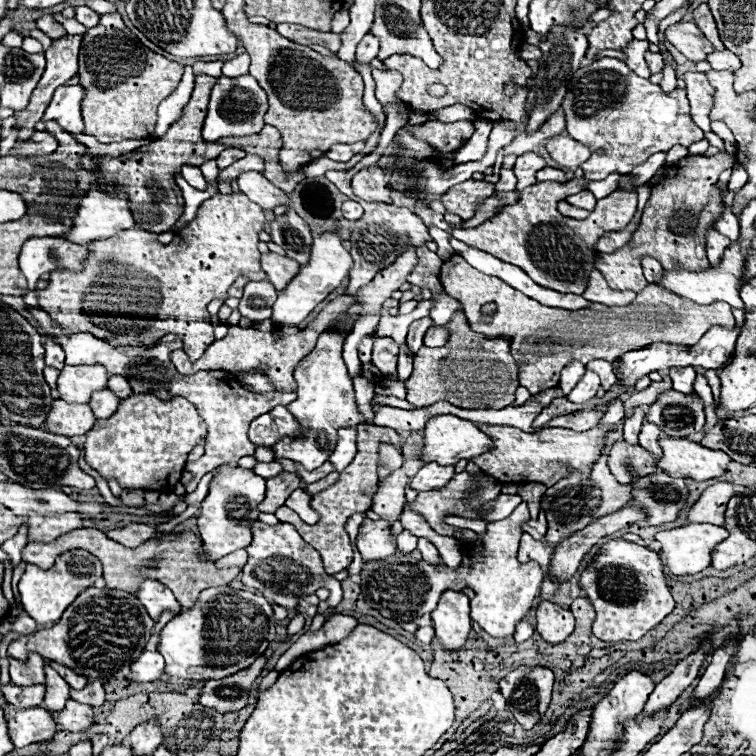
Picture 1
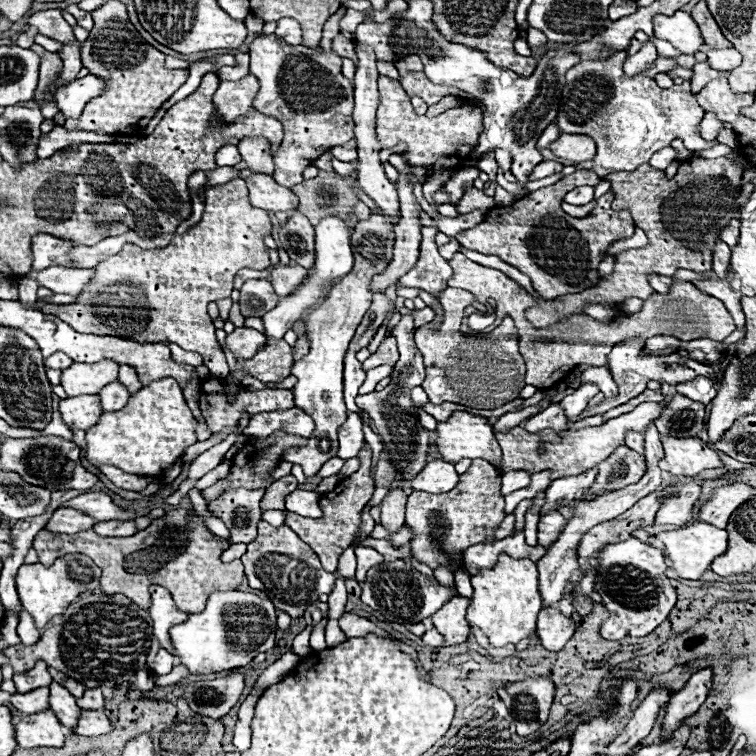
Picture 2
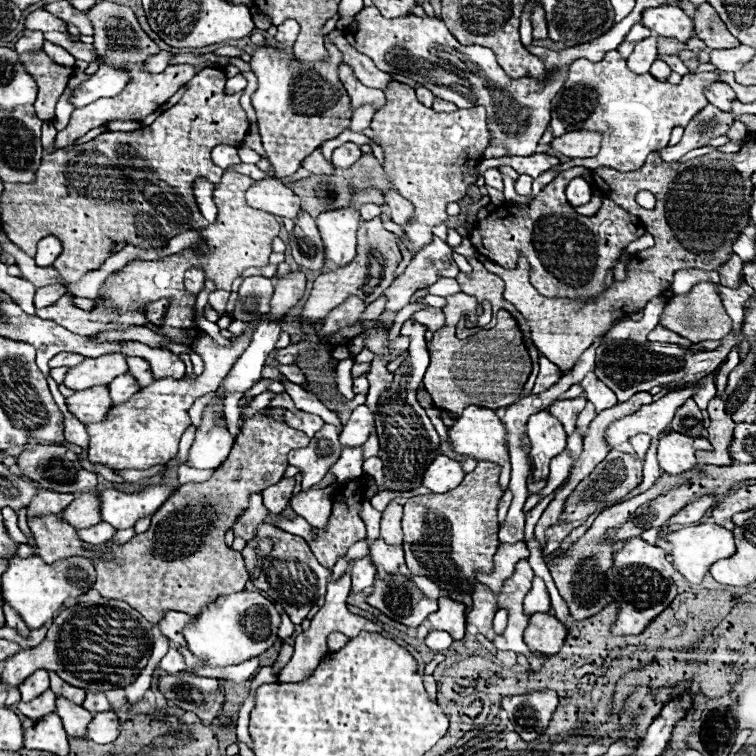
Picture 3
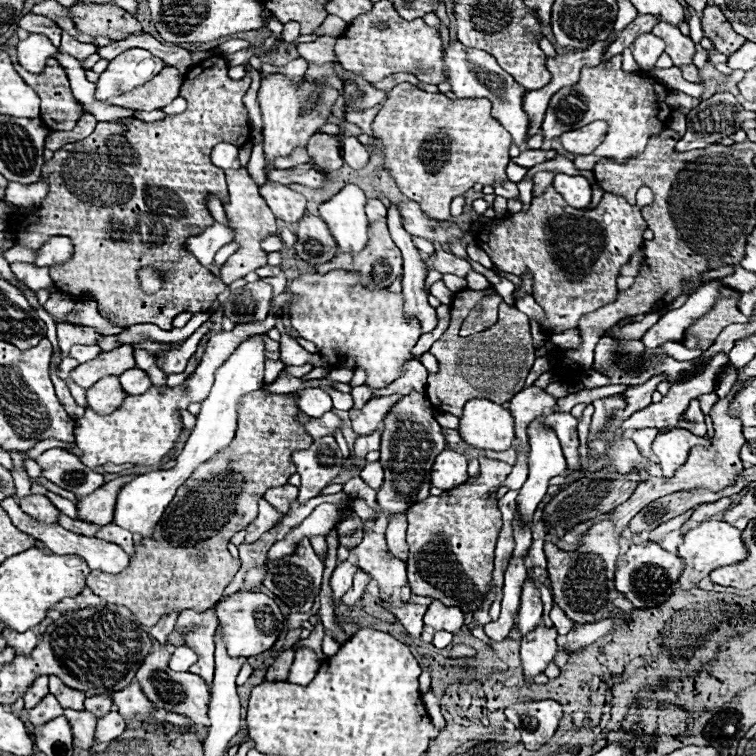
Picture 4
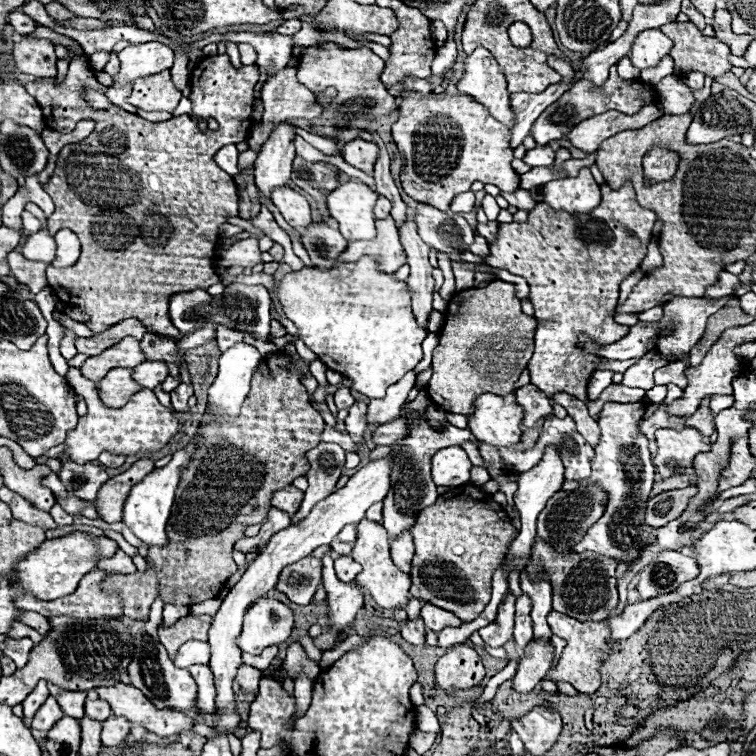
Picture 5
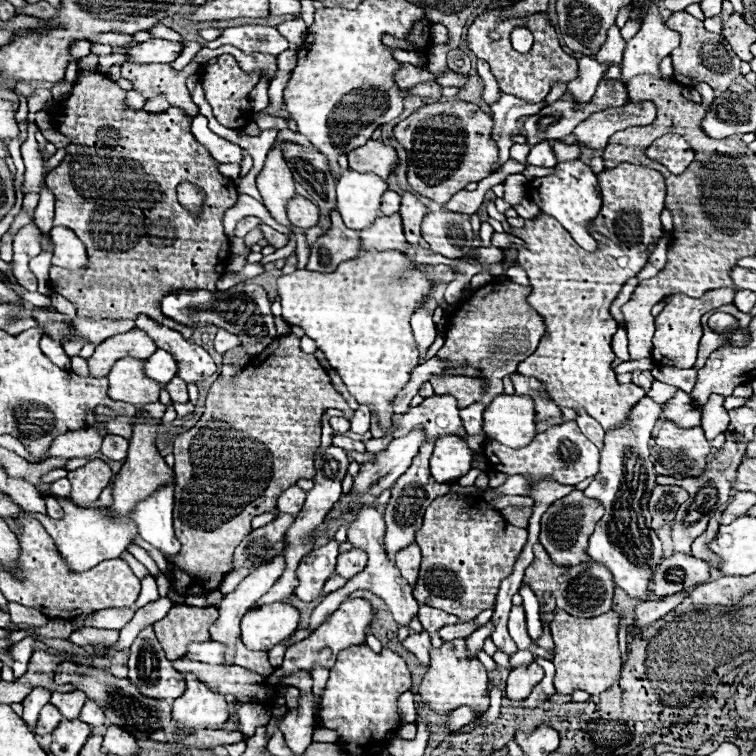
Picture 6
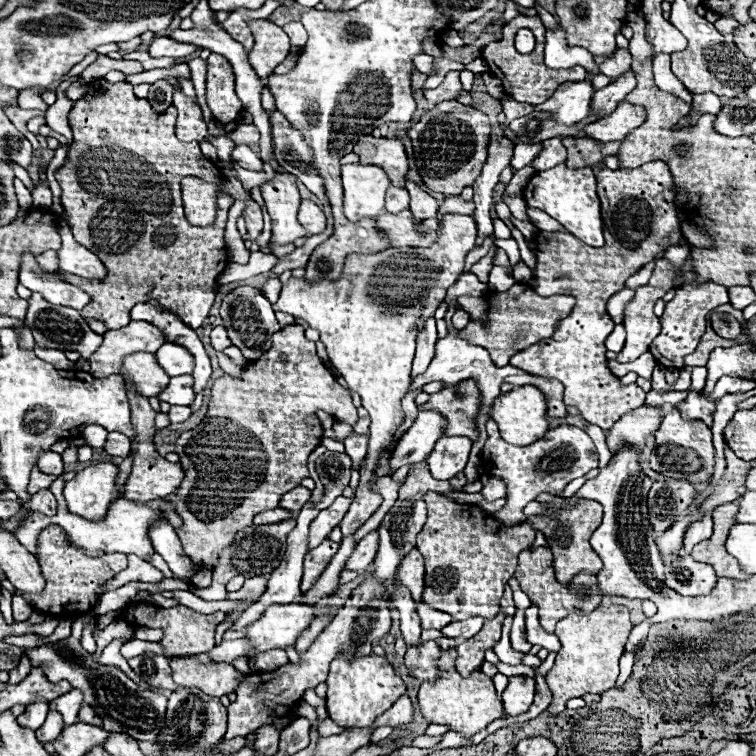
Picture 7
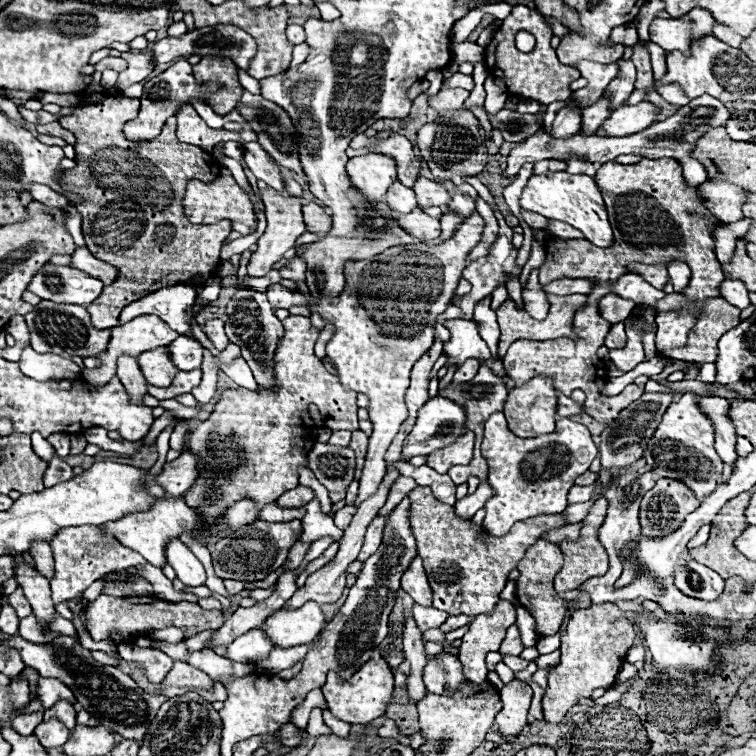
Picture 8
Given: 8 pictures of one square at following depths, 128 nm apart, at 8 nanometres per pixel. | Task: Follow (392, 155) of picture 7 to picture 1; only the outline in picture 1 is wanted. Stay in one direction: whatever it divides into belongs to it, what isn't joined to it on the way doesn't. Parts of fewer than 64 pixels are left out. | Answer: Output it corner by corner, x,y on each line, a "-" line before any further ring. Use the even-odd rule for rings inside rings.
356,142
356,144
334,144
334,148
330,148
326,152
326,156
330,160
336,160
336,162
348,162
354,154
358,154
362,150
364,142

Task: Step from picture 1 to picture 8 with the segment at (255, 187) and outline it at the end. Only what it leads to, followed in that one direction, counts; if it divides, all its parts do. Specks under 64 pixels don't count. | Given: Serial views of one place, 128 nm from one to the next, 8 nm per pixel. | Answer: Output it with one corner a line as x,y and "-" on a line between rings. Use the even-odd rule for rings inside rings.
308,202
308,204
302,206
302,212
304,212
304,222
306,222
308,232
324,236
332,228
332,218
324,212
322,206

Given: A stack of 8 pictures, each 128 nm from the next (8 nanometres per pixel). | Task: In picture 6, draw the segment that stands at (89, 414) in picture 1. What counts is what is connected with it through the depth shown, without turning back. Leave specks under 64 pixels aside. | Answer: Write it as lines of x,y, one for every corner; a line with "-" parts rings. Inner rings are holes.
120,358
110,370
108,380
108,396
112,400
142,406
160,398
162,386
144,374
144,360
140,358

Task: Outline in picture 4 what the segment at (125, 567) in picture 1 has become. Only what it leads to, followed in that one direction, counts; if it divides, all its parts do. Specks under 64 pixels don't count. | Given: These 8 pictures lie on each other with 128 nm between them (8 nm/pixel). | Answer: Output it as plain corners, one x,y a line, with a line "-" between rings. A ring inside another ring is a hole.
260,388
244,396
238,406
238,428
230,446
222,448
214,460
200,464
178,488
152,538
144,538
142,544
136,544
136,556
130,560
130,566
122,574
92,572
86,578
86,585
106,602
126,606
142,626
154,626
160,616
168,612
182,612
188,608
204,612
218,604
224,588
240,568
240,560
232,558
228,552
230,538
250,526
250,522
258,516
258,500
268,488
284,486
288,478
296,474
292,452
306,450
314,442
302,424
298,424
298,412
300,408
296,394
270,394
-
28,494
20,500
20,506
26,514
30,514
32,518
36,518
38,522
46,522
46,524
58,524
58,510
56,506
42,494

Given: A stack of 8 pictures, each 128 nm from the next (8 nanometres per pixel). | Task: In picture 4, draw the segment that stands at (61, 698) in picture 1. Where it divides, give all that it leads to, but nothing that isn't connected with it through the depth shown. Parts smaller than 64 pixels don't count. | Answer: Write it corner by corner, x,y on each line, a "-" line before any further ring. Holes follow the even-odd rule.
64,710
64,716
70,720
72,732
74,732
74,744
78,748
92,748
94,744
94,734
96,734
96,722
98,718
90,712
74,712
74,710

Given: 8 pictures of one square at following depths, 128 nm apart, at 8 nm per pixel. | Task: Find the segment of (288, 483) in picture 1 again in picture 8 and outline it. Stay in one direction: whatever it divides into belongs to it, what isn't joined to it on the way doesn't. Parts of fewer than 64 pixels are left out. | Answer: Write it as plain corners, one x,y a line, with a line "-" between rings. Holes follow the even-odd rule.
298,486
298,488
292,488
290,492
284,492
276,500
276,504
282,508
300,508
300,506
306,506
310,500
314,500
314,490
308,486

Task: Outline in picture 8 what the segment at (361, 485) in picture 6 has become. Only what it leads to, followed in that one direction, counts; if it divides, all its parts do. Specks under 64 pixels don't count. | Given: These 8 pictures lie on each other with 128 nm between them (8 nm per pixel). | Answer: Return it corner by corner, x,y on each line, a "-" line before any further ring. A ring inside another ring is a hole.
434,396
420,408
418,420
416,420
412,432
408,434
408,438
404,440
402,454
406,458
426,456
438,448
454,444
454,440
458,440
458,436
462,436
462,434
466,434
466,408
462,408
460,404
454,404
454,400

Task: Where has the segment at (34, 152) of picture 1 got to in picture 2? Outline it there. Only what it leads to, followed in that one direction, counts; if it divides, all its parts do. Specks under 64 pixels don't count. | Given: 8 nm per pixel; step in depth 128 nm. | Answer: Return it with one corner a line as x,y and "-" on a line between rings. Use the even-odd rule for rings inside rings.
54,126
52,132
42,134
40,142
38,142
38,158
44,156
52,156
54,152
72,146
72,144
100,144
100,142
114,142
116,136
106,136
106,134
98,134
98,132
66,132
60,126

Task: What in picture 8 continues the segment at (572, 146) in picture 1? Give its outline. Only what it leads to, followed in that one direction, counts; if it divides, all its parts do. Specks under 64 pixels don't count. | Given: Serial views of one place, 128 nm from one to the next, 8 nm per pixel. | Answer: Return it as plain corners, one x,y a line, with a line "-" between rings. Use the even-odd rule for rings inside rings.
642,102
636,106
620,106
602,124
602,130
606,132
606,136
636,134
654,124
656,116
658,116
658,106
650,102

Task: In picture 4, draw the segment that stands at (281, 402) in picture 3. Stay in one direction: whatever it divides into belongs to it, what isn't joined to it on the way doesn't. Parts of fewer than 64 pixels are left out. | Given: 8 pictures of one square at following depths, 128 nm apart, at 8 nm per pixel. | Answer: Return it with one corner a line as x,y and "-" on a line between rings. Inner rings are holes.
306,388
306,390
300,390
298,396
300,396
298,406
308,416
318,418
318,416
324,416
324,412
332,408
330,394
324,392
322,388

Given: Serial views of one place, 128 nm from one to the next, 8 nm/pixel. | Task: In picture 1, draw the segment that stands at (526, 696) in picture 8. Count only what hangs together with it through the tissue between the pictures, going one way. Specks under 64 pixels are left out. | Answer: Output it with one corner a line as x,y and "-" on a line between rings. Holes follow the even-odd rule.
548,600
540,602
536,618
538,618
538,632
548,644
560,644
574,632
572,612

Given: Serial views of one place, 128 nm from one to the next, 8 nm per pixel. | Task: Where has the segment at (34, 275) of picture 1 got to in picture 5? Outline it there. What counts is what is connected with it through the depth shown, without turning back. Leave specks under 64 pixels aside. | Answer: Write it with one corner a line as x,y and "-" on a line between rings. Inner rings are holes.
60,230
60,232
56,232
54,238
56,238
56,244
58,244
58,252
56,252
56,260
52,264
58,266
58,268
76,264
78,256
80,256
78,236
70,230

